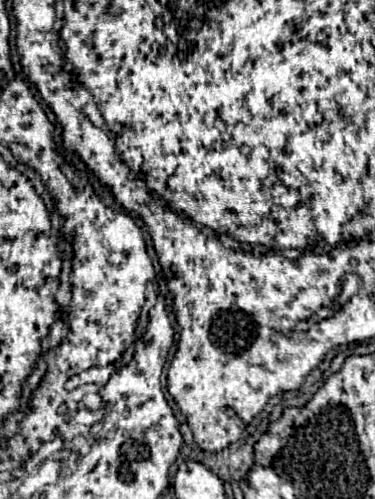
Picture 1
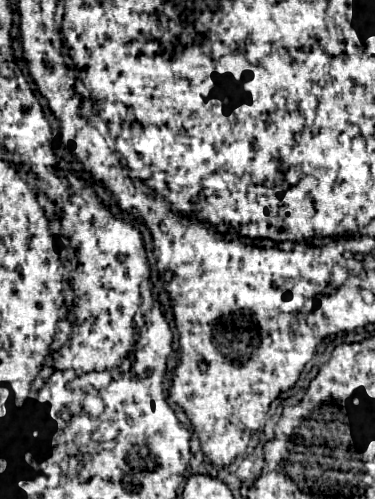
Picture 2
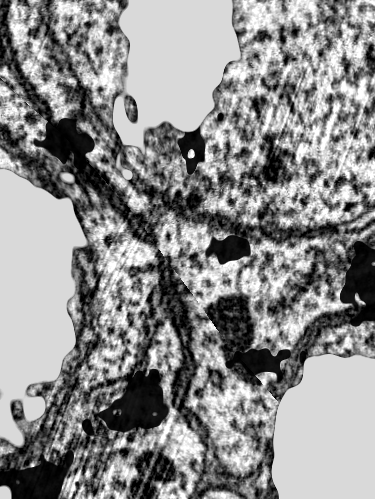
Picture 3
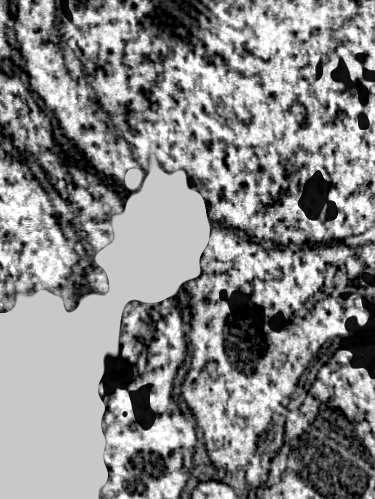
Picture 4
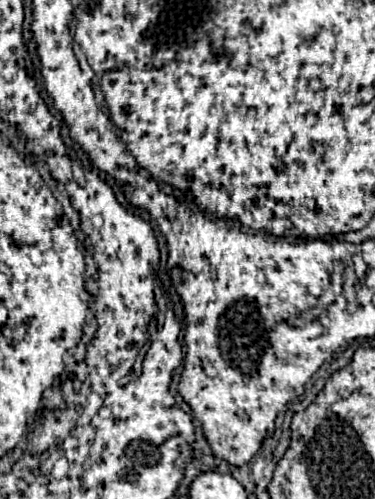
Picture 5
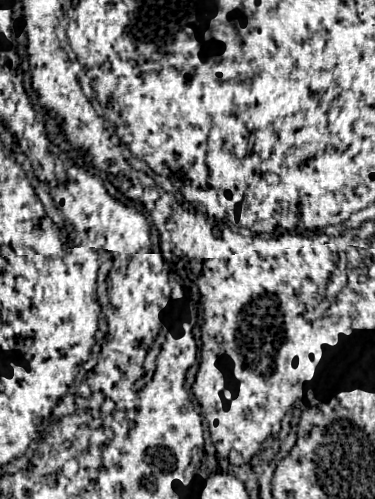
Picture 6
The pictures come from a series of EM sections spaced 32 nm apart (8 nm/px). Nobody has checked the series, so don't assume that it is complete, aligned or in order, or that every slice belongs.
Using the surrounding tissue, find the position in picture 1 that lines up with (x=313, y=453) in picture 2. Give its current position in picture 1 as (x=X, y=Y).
(x=319, y=461)

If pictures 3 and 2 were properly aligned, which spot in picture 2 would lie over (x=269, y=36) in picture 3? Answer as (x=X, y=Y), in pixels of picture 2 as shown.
(x=279, y=53)

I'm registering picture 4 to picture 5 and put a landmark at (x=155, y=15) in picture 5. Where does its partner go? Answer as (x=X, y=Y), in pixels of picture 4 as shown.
(x=151, y=7)

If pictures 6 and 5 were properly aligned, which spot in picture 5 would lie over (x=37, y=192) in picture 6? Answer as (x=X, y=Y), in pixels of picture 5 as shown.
(x=59, y=190)

